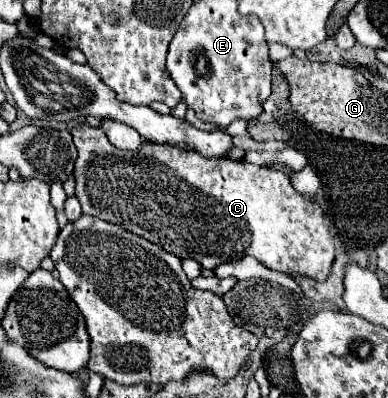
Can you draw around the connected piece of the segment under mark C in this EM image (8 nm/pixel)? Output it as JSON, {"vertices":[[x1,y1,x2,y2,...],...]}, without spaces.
{"vertices":[[86,122,84,124,78,124,76,128,72,128,72,136,74,136,74,146,78,150,78,158,76,158,76,168,74,168,74,176,76,176,76,198,80,200,82,204,82,214,88,214,88,216,96,216,100,220,106,220,106,222,112,222,112,224,118,224,154,244,160,244,164,250,168,250,170,254,178,256,178,258,190,258,196,260,200,266,204,268,210,268,214,270,220,262,228,262,228,260,238,260,240,256,252,256,256,258,262,266,270,268,270,270,276,270,276,272,284,272,284,274,298,274,298,276,308,276,312,280,318,280,318,282,324,282,330,274,330,268,332,268,332,262,334,262,334,256,336,256,336,246,334,246,334,238,330,234,330,228,326,226,326,220,324,220,324,210,320,210,322,206,314,202,314,198,310,194,300,194,292,188,290,180,284,176,284,172,280,170,272,170,272,168,266,168,266,166,254,166,246,160,230,160,230,158,204,158,202,154,198,152,186,152,186,150,176,150,172,146,166,146,166,144,144,144,136,154,128,154,126,150,116,150,106,134,98,128,90,128]]}

